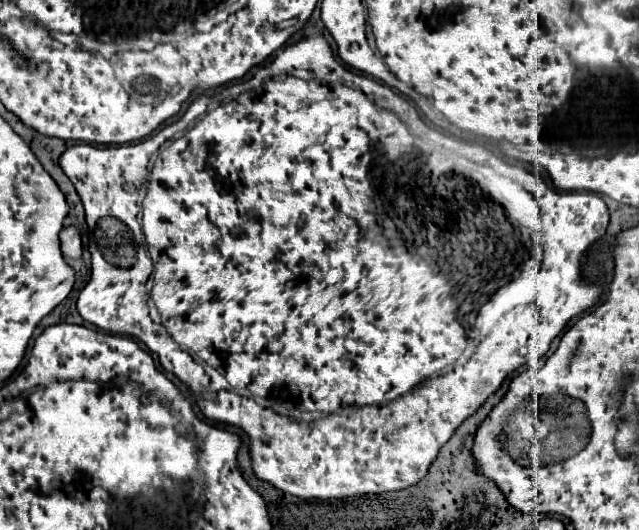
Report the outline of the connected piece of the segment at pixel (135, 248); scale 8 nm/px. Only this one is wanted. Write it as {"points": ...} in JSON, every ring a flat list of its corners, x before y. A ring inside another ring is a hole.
{"points":[[313,36,313,37,312,37,312,38,311,38,311,37,307,37,307,38,304,38,304,39,302,39,302,40,300,40,300,41,299,41,299,42,297,42,297,43,295,43,295,44,292,44,292,45,289,45,289,46,287,46,287,47,286,47,286,48,284,48,284,49,283,49,283,50,282,50,282,52,281,52,281,53,280,53,280,54,279,54,279,55,278,55,278,56,277,56,277,57,276,57,276,58,275,58,275,60,273,60,273,61,272,61,272,62,271,62,271,63,269,63,269,64,267,64,267,65,265,65,265,66,263,66,263,67,261,67,261,68,260,68,260,69,259,69,259,71,258,71,258,72,257,72,257,73,256,73,256,74,255,74,255,75,254,75,254,76,253,76,253,77,252,77,252,78,251,78,251,79,249,79,249,80,246,80,246,81,241,81,241,82,239,82,239,83,237,83,237,84,236,84,236,85,233,85,233,86,232,86,232,87,230,87,230,88,226,88,226,89,224,89,224,90,223,90,223,92,221,92,221,94,223,94,223,98,221,98,221,100,223,100,223,102,219,102,219,106,217,106,217,107,216,107,216,100,213,100,213,96,199,96,199,98,197,98,197,100,195,100,195,102,191,102,191,106,189,106,189,108,187,108,187,112,185,112,185,114,183,114,183,116,181,116,181,118,179,118,179,120,177,120,177,122,173,122,173,124,169,124,169,126,165,126,165,128,163,128,163,130,161,130,161,132,157,132,157,134,155,134,155,136,151,136,151,138,147,138,147,140,143,140,143,142,137,142,137,144,123,144,123,146,109,146,109,148,97,148,97,146,91,146,91,144,75,144,75,146,69,146,69,148,67,148,67,150,65,150,65,152,63,152,63,154,61,154,61,158,59,158,59,166,61,166,61,168,63,168,63,172,65,172,65,174,67,174,67,178,69,178,69,180,71,180,71,182,73,182,73,186,75,186,75,190,77,190,77,194,79,194,79,198,81,198,81,202,83,202,83,208,85,208,85,222,87,222,87,226,89,226,89,252,91,252,91,278,89,278,89,282,87,282,87,284,85,284,85,288,83,288,83,290,81,290,81,294,79,294,79,298,77,298,77,312,79,312,79,314,81,314,81,316,83,316,83,320,87,320,87,322,91,322,91,324,93,324,93,326,97,326,97,328,101,328,101,330,105,330,105,332,111,332,111,334,121,334,121,336,125,336,125,334,127,334,127,336,131,336,131,338,139,338,139,340,141,340,141,342,143,342,143,344,145,344,145,346,147,346,147,348,149,348,149,350,151,350,151,352,153,352,153,354,157,354,157,358,159,358,159,362,161,362,161,366,163,366,163,368,165,368,165,370,167,370,167,372,173,372,173,374,175,374,175,376,177,376,177,378,179,378,179,380,181,380,181,382,183,382,183,384,187,384,187,386,189,386,189,388,191,388,191,392,193,392,193,396,195,396,195,398,197,398,197,404,199,404,199,408,201,408,201,412,203,412,203,414,205,414,205,416,207,416,207,418,209,418,209,420,215,420,215,422,223,422,223,424,231,424,231,426,239,426,239,428,241,428,241,430,243,430,243,432,245,432,245,434,247,434,247,436,249,436,249,440,251,440,251,444,249,444,249,450,251,450,251,456,253,456,253,472,255,472,255,474,257,474,257,478,261,478,261,480,267,480,267,482,269,482,269,484,273,484,273,486,275,486,275,488,279,488,279,490,281,490,281,492,289,492,289,494,293,494,293,496,299,496,299,498,317,498,317,496,319,496,319,498,347,498,347,496,361,496,361,494,377,494,377,492,395,492,395,490,403,490,403,488,407,488,407,486,413,486,413,484,417,484,417,482,419,482,419,480,423,480,423,478,425,478,425,476,427,476,427,470,429,470,429,466,431,466,431,464,433,464,433,460,435,460,435,458,437,458,437,454,439,454,439,450,441,450,441,448,443,448,443,444,445,444,445,442,447,442,447,440,449,440,449,438,451,438,451,436,453,436,453,432,455,432,455,430,457,430,457,428,459,428,459,426,461,426,461,422,463,422,463,420,465,420,465,418,469,418,469,416,471,416,471,414,473,414,473,412,475,412,475,410,477,410,477,408,479,408,479,406,481,406,481,404,483,404,483,402,485,402,485,400,487,400,487,398,489,398,489,394,493,394,493,392,495,392,495,390,497,390,497,388,499,388,499,386,501,386,501,382,503,382,503,380,505,380,505,378,507,378,507,376,509,376,509,374,511,374,511,372,515,372,515,370,517,370,517,368,519,368,519,366,523,366,523,364,525,364,525,360,527,360,527,354,529,354,529,346,533,346,533,354,536,354,536,361,537,361,537,360,538,360,538,362,539,362,539,358,540,358,540,356,545,356,545,354,547,354,547,350,549,350,549,346,551,346,551,342,553,342,553,338,555,338,555,336,557,336,557,334,559,334,559,332,561,332,561,330,563,330,563,328,565,328,565,326,567,326,567,322,569,322,569,320,571,320,571,318,573,318,573,316,577,316,577,314,581,314,581,312,583,312,583,310,587,310,587,308,589,308,589,306,591,306,591,304,593,304,593,302,595,302,595,300,597,300,597,298,599,298,599,294,601,294,601,290,599,290,599,286,593,286,593,292,591,292,591,288,589,288,589,286,587,286,587,284,583,284,583,282,581,282,581,280,579,280,579,260,581,260,581,256,583,256,583,252,587,252,587,250,589,250,589,248,591,248,591,246,593,246,593,244,595,244,595,242,597,242,597,240,601,240,601,238,603,238,603,234,605,234,605,230,607,230,607,224,609,224,609,210,607,210,607,204,605,204,605,202,603,202,603,200,601,200,601,196,597,196,597,194,593,194,593,192,557,192,557,190,551,190,551,188,549,188,549,186,547,186,547,184,545,184,545,182,543,182,543,180,541,180,541,176,537,176,537,174,533,174,533,172,527,172,527,170,525,170,525,169,523,169,523,168,522,168,522,167,520,167,520,166,518,166,518,165,511,165,511,164,509,164,509,163,507,163,507,162,506,162,506,161,505,161,505,159,504,159,504,158,503,158,503,157,500,157,500,156,497,156,497,155,496,155,496,152,497,152,497,151,499,151,499,147,498,147,498,145,497,145,497,143,498,143,498,142,497,142,497,140,491,140,491,138,485,138,485,137,473,137,473,138,471,138,471,139,472,139,472,140,471,140,471,139,470,139,470,141,469,141,469,142,468,142,468,141,467,141,467,138,466,138,466,141,465,141,465,140,462,140,462,139,460,139,460,138,458,138,458,137,455,137,455,136,453,136,453,135,448,135,448,134,447,134,447,133,445,133,445,132,443,132,443,131,441,131,441,130,439,130,439,129,436,129,436,128,434,128,434,127,432,127,432,126,430,126,430,125,429,125,429,124,428,124,428,123,426,123,426,122,425,122,425,124,427,124,427,128,429,128,429,130,425,130,425,132,413,132,413,130,411,130,411,128,409,128,409,126,407,126,407,124,405,124,405,122,403,122,403,120,401,120,401,114,393,114,393,110,391,110,391,108,389,108,389,106,379,106,379,104,375,104,375,102,371,102,371,100,369,100,369,98,373,98,373,100,377,100,377,96,379,96,379,94,381,94,381,96,383,96,383,98,385,98,385,96,387,96,387,98,389,98,389,92,391,92,391,90,389,90,389,88,387,88,387,86,385,86,385,84,379,84,379,82,375,82,375,80,371,80,371,78,367,78,367,76,357,76,357,74,353,74,353,72,349,72,349,69,347,69,347,68,345,68,345,67,344,67,344,66,343,66,343,65,342,65,342,63,340,63,340,61,339,61,339,60,338,60,338,59,337,59,337,58,336,58,336,59,335,59,335,55,334,55,334,54,333,54,333,52,332,52,332,50,331,50,331,48,330,48,330,46,329,46,329,44,328,44,328,42,327,42,327,41,326,41,326,39,325,39,325,38,324,38,324,37,319,37,319,36],[301,69,305,69,305,70,310,70,310,71,312,71,312,72,314,72,314,73,316,73,316,74,317,74,317,76,319,76,319,78,321,78,321,80,323,80,323,82,335,82,335,84,321,84,321,82,317,82,317,80,309,80,309,82,307,82,307,80,301,80,301,78,297,78,297,76,287,76,287,74,283,74,283,72,293,72,293,70,301,70],[169,138,175,138,175,140,173,140,173,142,171,142,171,144,169,144,169,146,167,146,167,148,163,148,163,150,161,150,161,152,159,152,159,156,157,156,157,160,155,160,155,162,153,162,153,168,151,168,151,170,149,170,149,174,147,174,147,164,149,164,149,160,151,160,151,156,153,156,153,152,157,152,157,150,159,150,159,146,161,146,161,144,163,144,163,142,165,142,165,140,169,140],[481,150,483,150,483,152,491,152,491,154,493,154,493,156,495,156,495,158,499,158,499,164,493,164,493,166,495,166,495,168,493,168,493,166,489,166,489,162,487,162,487,158,481,158,481,156,483,156,483,154,481,154],[507,164,509,164,509,176,503,176,503,174,499,174,499,172,501,172,501,170,507,170],[145,176,147,176,147,194,145,194,145,198,144,198,144,200,143,200,143,203,142,203,142,229,143,229,143,232,144,232,144,235,145,235,145,238,141,238,141,224,139,224,139,220,137,220,137,214,139,214,139,210,141,210,141,206,139,206,139,204,141,204,141,202,139,202,139,200,141,200,141,196,139,196,139,194,141,194,141,184,143,184,143,182,145,182],[504,202,505,202,505,206,506,206,506,210,507,210,507,213,506,213,506,215,507,215,507,217,508,217,508,218,509,218,509,219,510,219,510,220,511,220,511,221,512,221,512,222,507,222,507,220,503,220,503,216,501,216,501,210,503,210,503,207,504,207],[137,240,147,240,147,252,149,252,149,253,150,253,150,256,151,256,151,257,152,257,152,258,151,258,151,260,153,260,153,266,155,266,155,276,153,276,153,272,152,272,152,274,151,274,151,270,153,270,153,266,151,266,151,262,149,262,149,258,147,258,147,254,145,254,145,242,137,242],[197,358,201,358,201,360,205,360,205,362,207,362,207,364,209,364,209,366,213,366,213,368,215,368,215,370,219,370,219,374,223,374,223,376,225,376,225,378,227,378,227,382,229,382,229,384,231,384,231,390,219,390,219,392,211,392,211,376,209,376,209,374,207,374,207,372,205,372,205,366,203,366,203,362,201,362,201,360,197,360],[297,410,301,410,301,412,313,412,313,410,319,410,319,412,313,412,313,414,311,414,311,418,309,418,309,420,305,420,305,418,291,418,291,416,283,416,283,414,293,414,293,412,297,412]]}

